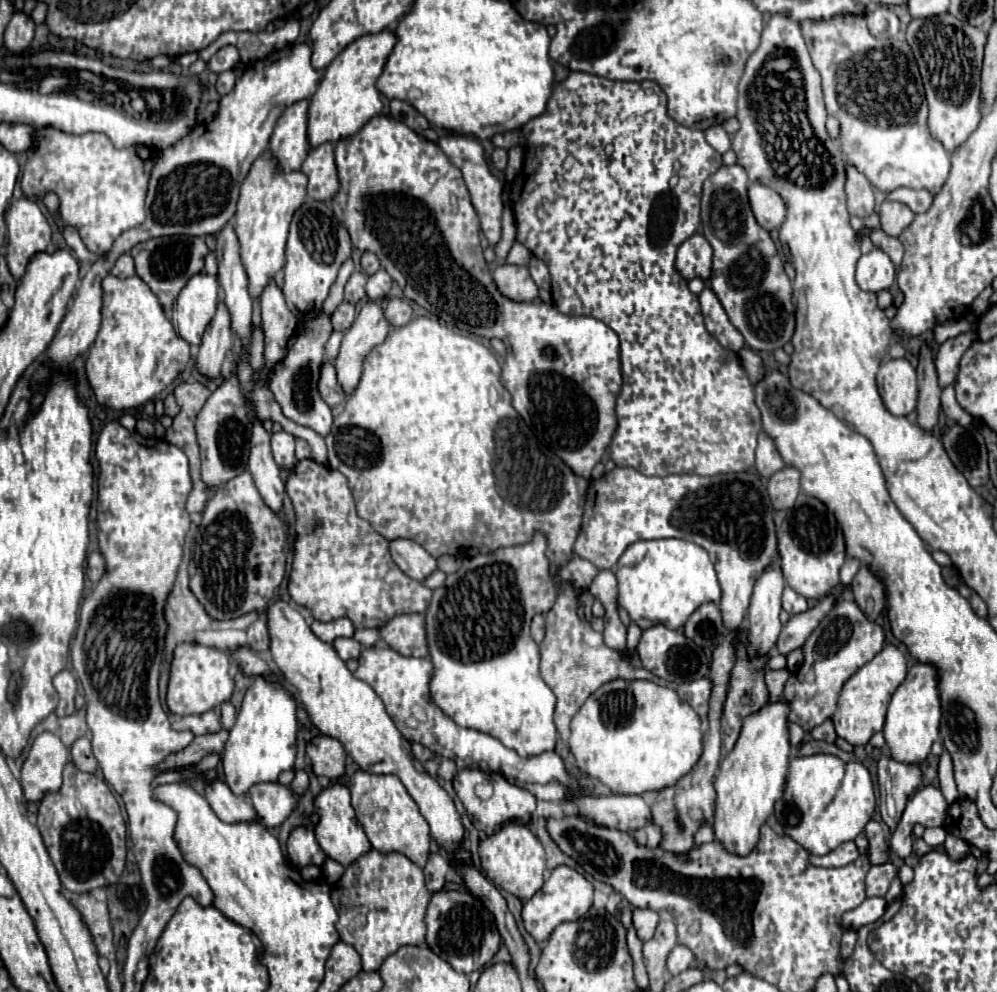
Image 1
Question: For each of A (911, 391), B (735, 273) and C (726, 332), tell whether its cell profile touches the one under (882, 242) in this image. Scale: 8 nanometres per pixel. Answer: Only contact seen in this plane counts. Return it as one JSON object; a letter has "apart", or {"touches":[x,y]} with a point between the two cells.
{"A":"apart","B":"apart","C":"apart"}

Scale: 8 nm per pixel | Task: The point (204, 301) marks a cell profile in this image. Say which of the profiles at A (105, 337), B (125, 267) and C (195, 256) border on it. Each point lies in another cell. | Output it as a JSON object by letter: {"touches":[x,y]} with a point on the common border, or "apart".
{"A":{"touches":[179,335]},"B":"apart","C":{"touches":[183,289]}}

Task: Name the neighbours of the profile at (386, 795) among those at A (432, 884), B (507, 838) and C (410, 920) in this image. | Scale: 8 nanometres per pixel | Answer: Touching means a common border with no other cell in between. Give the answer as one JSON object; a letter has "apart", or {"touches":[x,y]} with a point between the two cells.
{"A":{"touches":[426,861]},"B":"apart","C":{"touches":[399,853]}}

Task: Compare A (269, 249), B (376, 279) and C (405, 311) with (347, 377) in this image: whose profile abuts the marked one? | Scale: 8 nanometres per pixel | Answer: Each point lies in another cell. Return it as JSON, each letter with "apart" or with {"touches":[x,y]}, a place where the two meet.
{"A":"apart","B":{"touches":[374,300]},"C":{"touches":[386,315]}}

